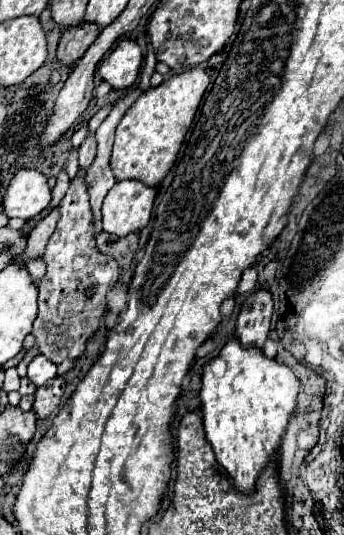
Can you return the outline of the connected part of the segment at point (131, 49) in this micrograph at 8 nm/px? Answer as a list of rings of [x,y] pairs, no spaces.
[[[122,39],[118,47],[102,61],[100,77],[108,81],[114,89],[130,89],[142,67],[142,49],[132,39]]]

